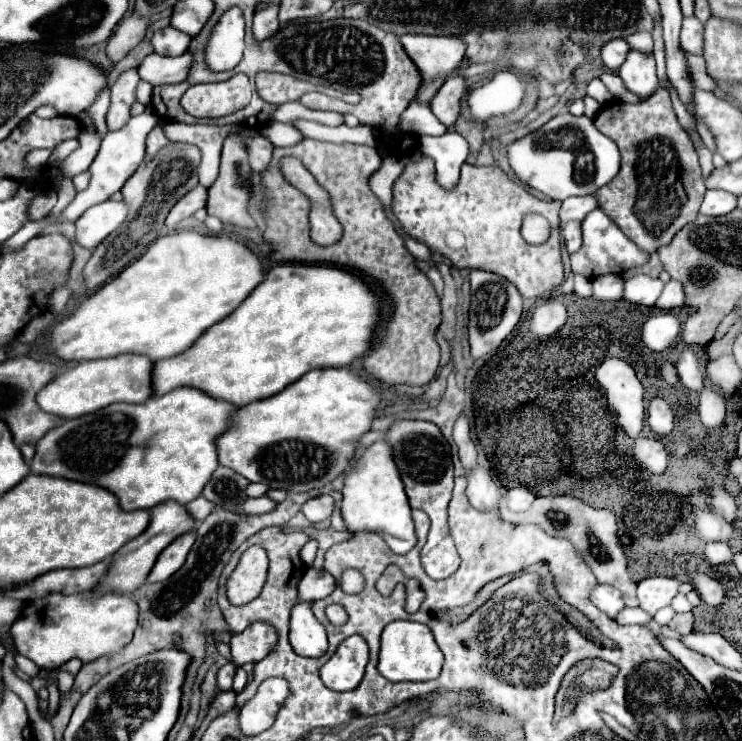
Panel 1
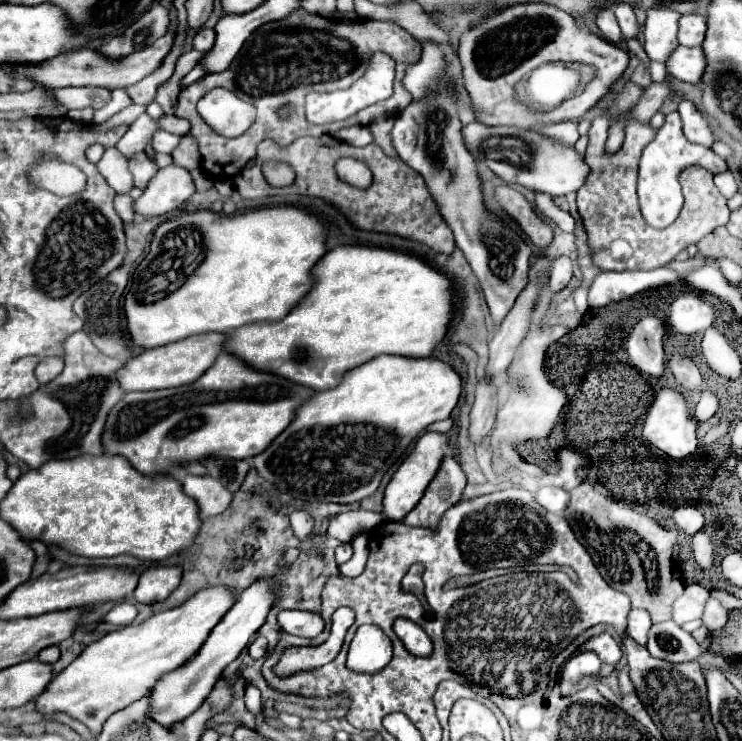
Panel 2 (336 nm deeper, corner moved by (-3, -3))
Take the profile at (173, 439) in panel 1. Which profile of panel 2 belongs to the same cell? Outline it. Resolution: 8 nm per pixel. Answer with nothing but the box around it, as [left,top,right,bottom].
[102,353,316,473]

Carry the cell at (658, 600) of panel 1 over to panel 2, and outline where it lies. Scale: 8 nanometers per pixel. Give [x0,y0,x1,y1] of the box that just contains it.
[674,585,710,633]

